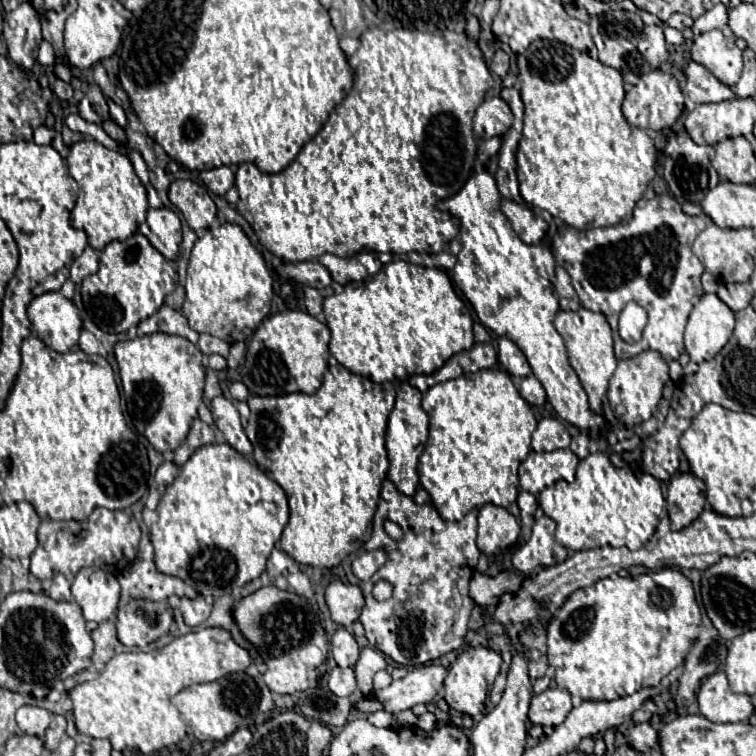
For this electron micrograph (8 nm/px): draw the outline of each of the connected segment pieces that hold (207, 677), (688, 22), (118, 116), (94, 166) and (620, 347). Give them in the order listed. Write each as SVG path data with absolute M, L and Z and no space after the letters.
M223 627L193 631L173 639L161 649L148 652L135 650L134 647L127 649L131 651L101 663L95 659L93 643L91 665L63 681L55 681L51 685L46 683L45 696L56 700L59 710L64 710L63 704L68 704L68 710L73 709L79 733L109 739L115 751L141 751L143 755L173 747L185 739L187 725L181 713L173 711L173 695L185 687L213 683L229 673L245 671L253 663L249 651L237 645L231 633Z
M674 13L669 19L669 26L681 31L685 28L691 28L691 25L693 25L693 19L689 15Z
M108 100L107 103L109 106L110 118L120 127L124 127L127 124L127 117L123 108L112 100Z
M83 139L71 145L67 165L71 177L81 189L81 195L71 211L73 227L87 233L89 245L95 251L101 251L109 241L129 239L145 221L145 213L149 209L147 191L135 175L131 161L125 155L103 147L95 139Z
M671 195L641 199L627 223L577 231L565 223L557 223L553 237L553 255L569 275L583 307L601 311L613 329L615 353L619 359L631 357L631 347L617 337L617 317L633 299L649 313L643 339L635 347L659 351L667 361L677 359L683 351L683 329L691 309L703 297L701 275L703 263L691 251L695 237L705 229L701 217L683 213Z

